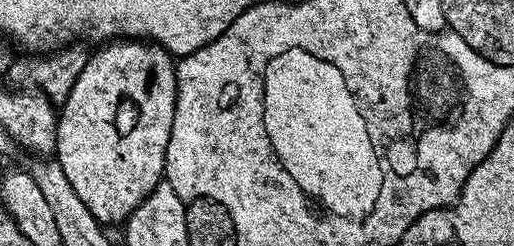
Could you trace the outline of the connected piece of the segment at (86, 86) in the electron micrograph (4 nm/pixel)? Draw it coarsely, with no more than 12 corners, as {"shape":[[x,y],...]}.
{"shape":[[90,55],[55,159],[101,225],[162,183],[174,57]]}

